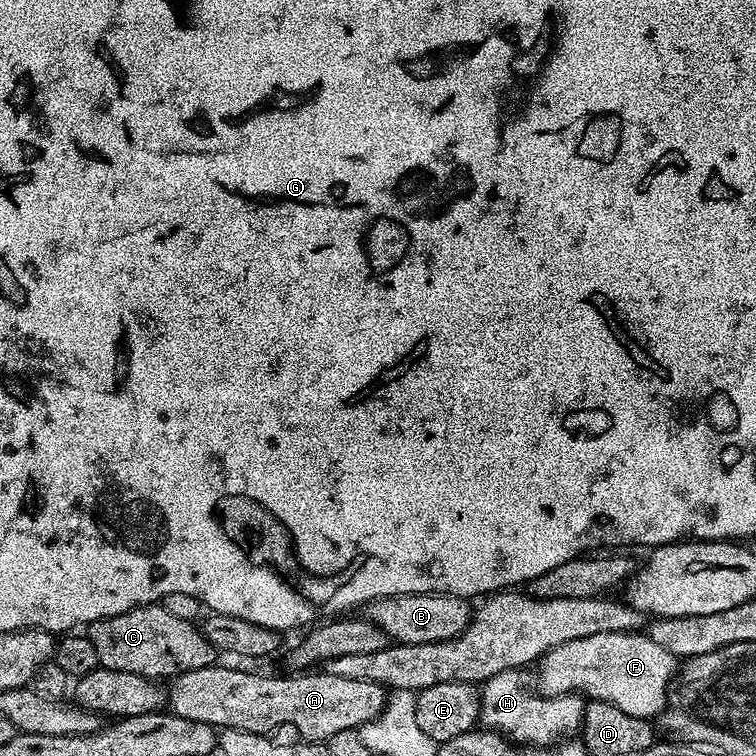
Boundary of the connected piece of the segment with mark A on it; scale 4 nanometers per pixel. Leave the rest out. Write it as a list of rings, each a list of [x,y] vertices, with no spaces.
[[[217,662],[211,664],[208,668],[199,668],[198,670],[190,670],[182,673],[181,676],[175,677],[171,681],[172,685],[166,688],[166,704],[172,715],[178,718],[190,718],[190,722],[206,722],[217,730],[225,728],[233,728],[234,730],[246,730],[247,732],[263,732],[265,734],[275,733],[275,728],[280,728],[283,724],[289,724],[293,728],[295,735],[301,740],[311,740],[313,742],[326,742],[334,734],[338,734],[347,728],[360,728],[366,722],[370,722],[384,708],[386,699],[386,689],[383,684],[375,684],[374,682],[358,682],[354,678],[338,678],[334,674],[330,674],[327,670],[308,670],[303,674],[292,674],[296,676],[263,676],[260,672],[243,672],[240,668],[223,668],[223,663]]]

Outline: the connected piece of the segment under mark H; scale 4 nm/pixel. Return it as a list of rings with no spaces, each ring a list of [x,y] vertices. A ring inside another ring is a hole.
[[[513,670],[494,674],[483,681],[479,723],[485,729],[507,736],[517,746],[551,746],[561,738],[575,737],[581,731],[585,703],[585,697],[579,694],[542,696],[534,690],[527,671]]]

